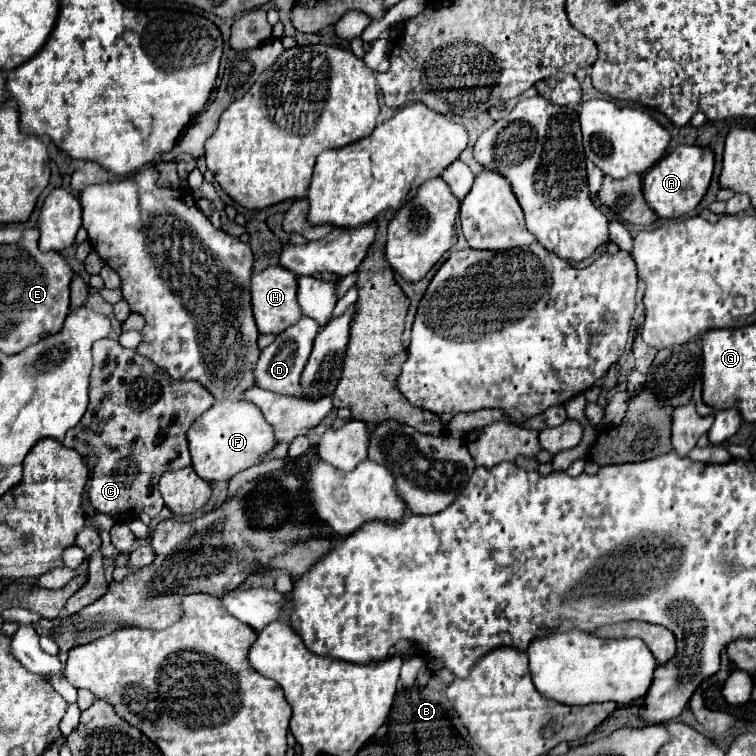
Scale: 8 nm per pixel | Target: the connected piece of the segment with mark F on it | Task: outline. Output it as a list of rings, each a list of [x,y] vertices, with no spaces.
[[[218,399],[200,415],[188,429],[188,445],[192,455],[192,467],[204,481],[228,481],[236,473],[252,467],[274,445],[274,431],[262,417],[260,409],[250,401]]]

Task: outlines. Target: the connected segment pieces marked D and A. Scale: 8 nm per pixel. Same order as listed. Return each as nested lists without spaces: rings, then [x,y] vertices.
[[[302,315],[298,319],[298,323],[294,323],[292,327],[288,327],[286,331],[278,333],[276,335],[276,341],[270,343],[262,353],[260,353],[260,359],[256,363],[256,369],[254,369],[254,379],[258,383],[258,387],[266,389],[266,391],[274,391],[274,393],[282,393],[282,395],[296,395],[300,391],[300,373],[310,357],[310,351],[312,351],[312,341],[318,333],[320,325]]]
[[[678,145],[670,155],[662,157],[650,171],[644,173],[642,179],[644,199],[658,217],[678,219],[694,211],[694,207],[700,203],[710,185],[712,173],[714,173],[714,153],[708,147]]]

